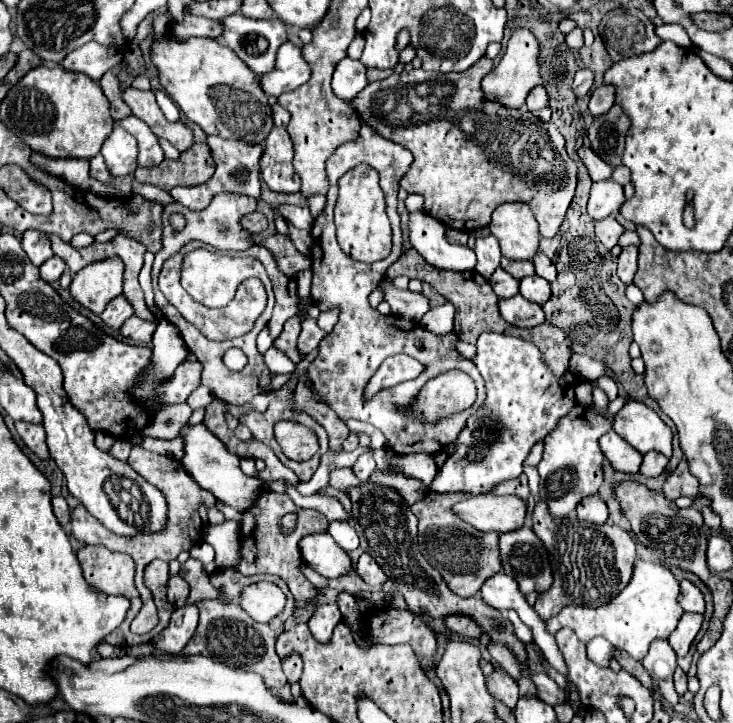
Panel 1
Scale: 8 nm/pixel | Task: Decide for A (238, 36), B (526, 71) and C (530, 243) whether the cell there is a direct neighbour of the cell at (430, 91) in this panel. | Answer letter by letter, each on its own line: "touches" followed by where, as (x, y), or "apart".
A: apart
B: touches (495, 101)
C: touches (522, 202)

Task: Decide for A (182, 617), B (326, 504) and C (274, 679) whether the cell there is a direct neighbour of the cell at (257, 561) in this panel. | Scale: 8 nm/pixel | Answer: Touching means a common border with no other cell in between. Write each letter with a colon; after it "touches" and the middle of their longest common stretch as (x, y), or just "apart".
A: apart
B: touches (307, 508)
C: touches (254, 574)

